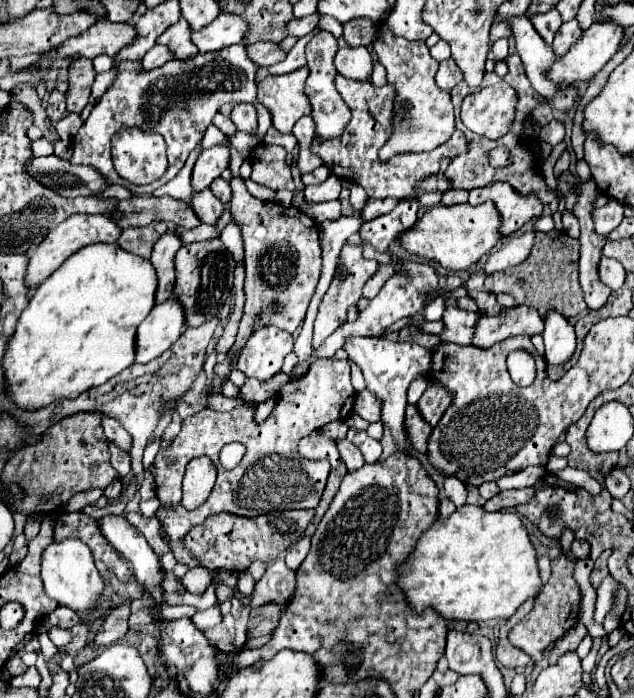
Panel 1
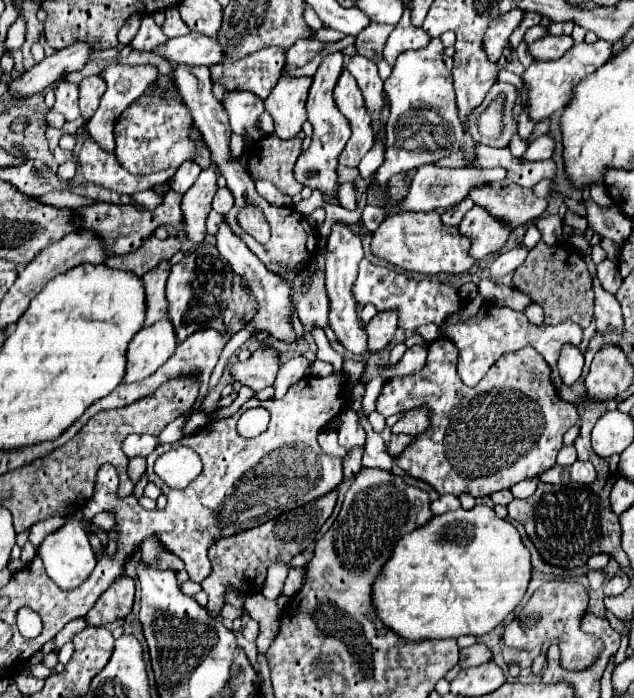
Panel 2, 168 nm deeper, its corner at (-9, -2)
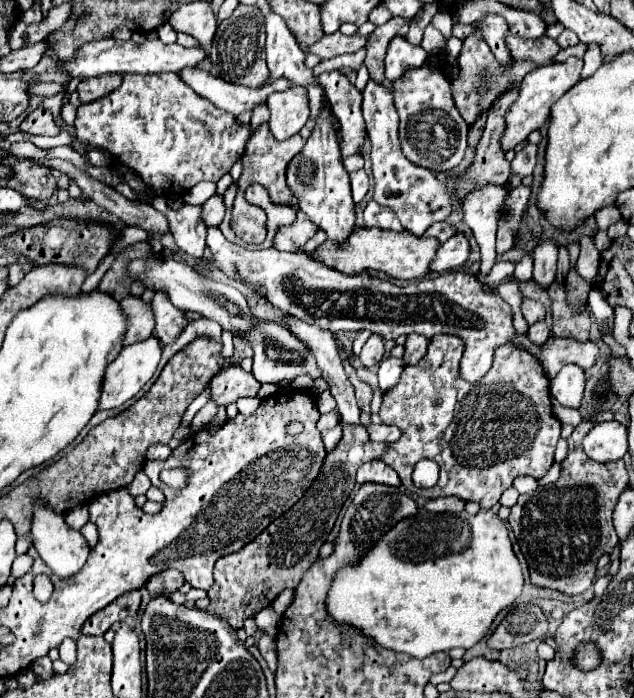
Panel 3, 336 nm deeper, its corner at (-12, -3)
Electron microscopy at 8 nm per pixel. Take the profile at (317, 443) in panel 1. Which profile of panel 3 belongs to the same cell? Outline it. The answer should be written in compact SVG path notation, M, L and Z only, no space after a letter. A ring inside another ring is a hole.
M336 426L332 430L324 430L322 432L322 442L324 442L324 446L326 446L328 452L332 452L338 446L340 438L342 438L342 426Z

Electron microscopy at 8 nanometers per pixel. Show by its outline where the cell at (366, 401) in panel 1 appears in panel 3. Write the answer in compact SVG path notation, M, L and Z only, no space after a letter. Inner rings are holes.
M436 334L436 336L430 340L430 346L428 346L428 352L426 352L424 360L420 360L420 364L416 364L416 366L406 366L404 372L402 372L402 376L400 376L400 380L398 380L398 384L396 384L394 388L390 388L390 390L384 392L382 406L380 406L382 424L396 424L396 426L400 426L402 438L400 438L398 442L392 442L390 448L388 448L388 452L386 452L380 460L388 462L388 466L392 466L392 468L398 472L398 476L400 476L404 488L406 488L408 492L412 492L412 494L426 496L426 498L458 496L460 500L466 500L466 502L468 502L468 500L478 502L478 504L482 506L482 510L488 510L488 508L492 508L494 504L498 504L502 492L512 486L514 478L518 478L518 476L532 476L532 478L538 480L538 478L542 478L542 476L550 470L550 466L554 464L556 442L560 440L560 434L562 434L562 422L552 414L552 404L550 404L550 380L544 376L544 370L542 370L540 362L538 362L532 354L528 354L528 352L524 352L522 348L516 348L516 346L512 346L512 344L506 344L504 348L498 348L498 350L496 350L494 366L492 366L490 372L484 376L484 380L480 380L480 384L468 384L468 382L464 382L464 380L460 378L460 374L458 374L458 364L460 364L463 350L464 343L458 336ZM424 458L434 460L434 462L440 466L440 478L438 478L436 486L432 486L432 488L416 488L414 482L412 482L414 466L416 466L416 462L420 462L420 460L424 460Z

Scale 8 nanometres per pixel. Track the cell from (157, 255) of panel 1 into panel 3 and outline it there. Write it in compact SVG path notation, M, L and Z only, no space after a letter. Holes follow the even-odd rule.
M126 296L122 300L124 312L128 312L130 328L126 332L124 344L134 344L140 340L146 340L154 332L154 312L152 304L144 302L140 296Z

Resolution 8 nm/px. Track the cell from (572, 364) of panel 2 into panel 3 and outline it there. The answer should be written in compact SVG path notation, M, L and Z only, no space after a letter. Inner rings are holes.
M566 364L556 376L556 380L550 382L550 390L562 406L578 408L582 400L584 384L586 384L584 370L578 364Z

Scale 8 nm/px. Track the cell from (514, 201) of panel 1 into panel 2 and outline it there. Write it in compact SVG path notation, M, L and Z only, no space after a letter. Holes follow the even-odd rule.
M475 205L463 217L459 231L461 231L461 235L465 235L471 241L469 255L473 255L473 259L483 259L489 253L499 251L511 233L501 221L491 217L479 205Z

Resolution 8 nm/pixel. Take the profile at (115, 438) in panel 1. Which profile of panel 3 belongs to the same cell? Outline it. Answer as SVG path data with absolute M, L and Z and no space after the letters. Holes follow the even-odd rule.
M152 444L146 452L148 460L166 460L170 456L170 446L168 444Z

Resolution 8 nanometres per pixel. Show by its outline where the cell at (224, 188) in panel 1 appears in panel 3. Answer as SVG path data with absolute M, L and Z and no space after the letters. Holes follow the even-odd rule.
M214 194L202 204L202 220L206 222L206 226L218 226L224 220L224 214L226 206L224 206L224 196L220 194Z

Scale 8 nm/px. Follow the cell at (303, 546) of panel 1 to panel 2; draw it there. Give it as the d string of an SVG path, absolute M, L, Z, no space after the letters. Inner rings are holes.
M295 567L295 569L291 569L289 575L287 575L287 579L285 579L285 585L283 585L281 595L289 597L289 599L295 597L295 593L303 587L303 581L305 581L305 569L303 569L303 567Z

